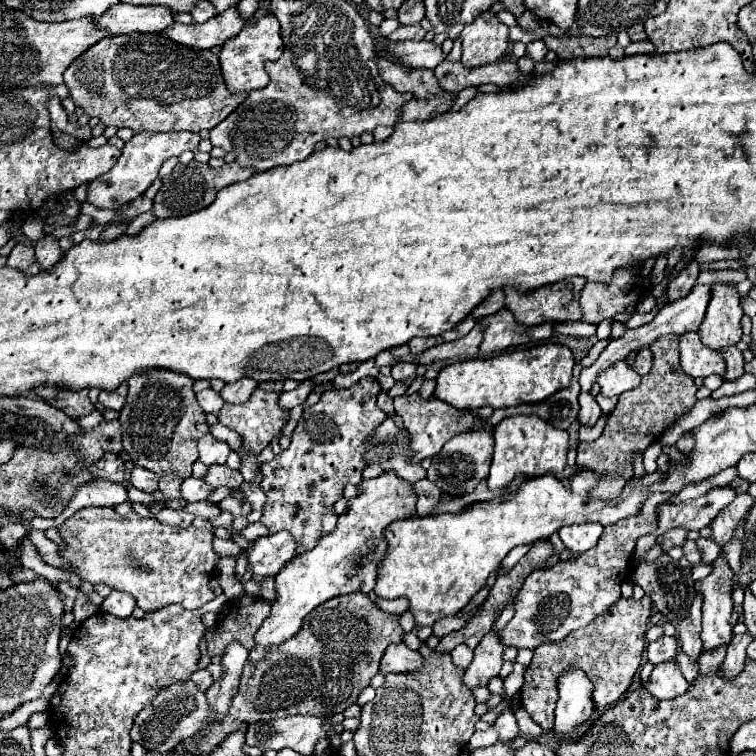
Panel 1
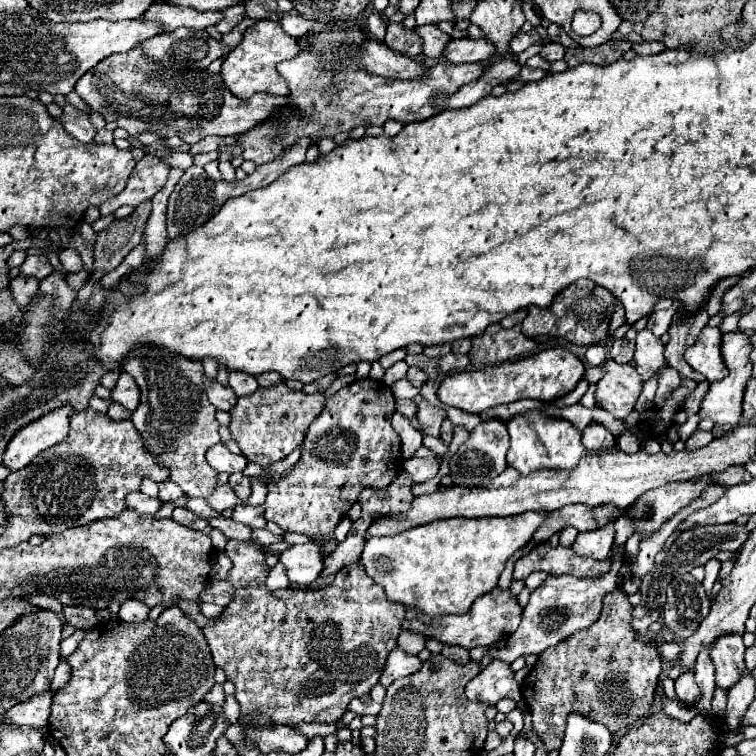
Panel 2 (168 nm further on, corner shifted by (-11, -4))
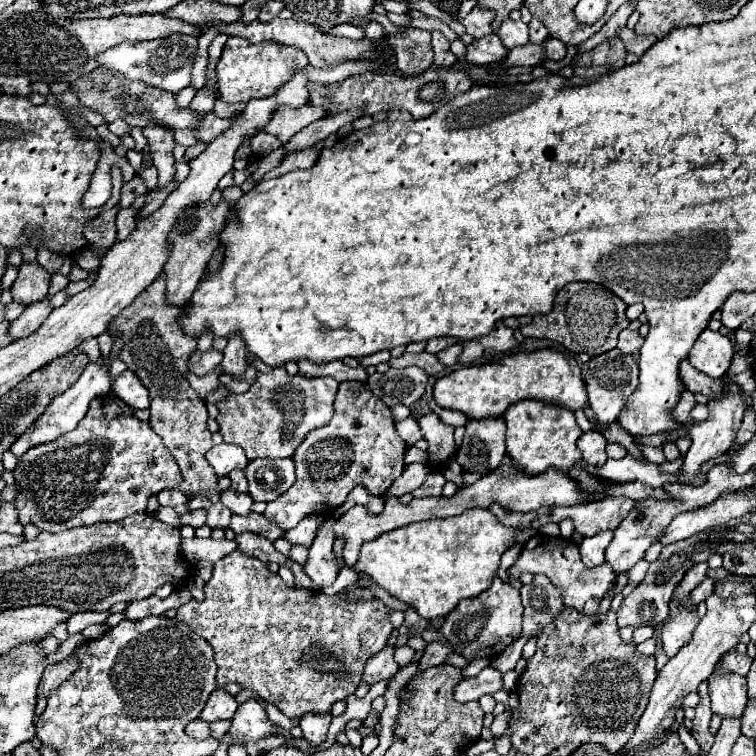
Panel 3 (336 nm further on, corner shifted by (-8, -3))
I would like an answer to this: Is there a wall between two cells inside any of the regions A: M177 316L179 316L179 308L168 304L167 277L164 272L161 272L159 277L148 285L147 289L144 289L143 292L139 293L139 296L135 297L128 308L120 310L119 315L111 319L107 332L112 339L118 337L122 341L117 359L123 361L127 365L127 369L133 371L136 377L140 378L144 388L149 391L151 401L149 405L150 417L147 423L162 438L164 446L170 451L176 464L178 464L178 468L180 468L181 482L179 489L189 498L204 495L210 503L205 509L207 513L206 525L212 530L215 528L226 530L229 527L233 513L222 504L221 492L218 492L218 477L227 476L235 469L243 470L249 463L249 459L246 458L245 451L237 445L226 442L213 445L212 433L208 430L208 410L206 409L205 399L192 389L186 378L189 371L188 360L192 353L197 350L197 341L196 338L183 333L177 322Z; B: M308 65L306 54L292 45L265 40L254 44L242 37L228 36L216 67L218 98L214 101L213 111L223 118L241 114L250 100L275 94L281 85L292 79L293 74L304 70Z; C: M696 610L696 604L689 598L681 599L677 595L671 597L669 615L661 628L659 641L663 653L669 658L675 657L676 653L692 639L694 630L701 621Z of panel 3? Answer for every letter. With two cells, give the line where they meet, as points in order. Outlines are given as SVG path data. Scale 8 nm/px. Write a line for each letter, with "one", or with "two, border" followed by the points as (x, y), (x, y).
A: two, border (213, 446), (204, 454), (204, 458), (217, 477)
B: two, border (218, 97), (225, 103), (242, 103), (245, 105)
C: one

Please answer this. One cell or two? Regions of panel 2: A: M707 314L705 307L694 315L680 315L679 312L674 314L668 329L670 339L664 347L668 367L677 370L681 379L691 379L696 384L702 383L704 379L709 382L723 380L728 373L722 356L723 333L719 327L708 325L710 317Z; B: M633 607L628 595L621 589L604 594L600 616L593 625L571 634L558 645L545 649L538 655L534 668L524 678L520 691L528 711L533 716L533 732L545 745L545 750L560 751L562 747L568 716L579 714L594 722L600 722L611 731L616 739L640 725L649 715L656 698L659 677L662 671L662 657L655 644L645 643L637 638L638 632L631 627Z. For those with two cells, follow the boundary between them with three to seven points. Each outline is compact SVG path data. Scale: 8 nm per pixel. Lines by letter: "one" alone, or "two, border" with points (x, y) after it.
A: two, border (707, 325), (698, 333), (695, 343), (683, 354), (683, 358), (704, 378)
B: one

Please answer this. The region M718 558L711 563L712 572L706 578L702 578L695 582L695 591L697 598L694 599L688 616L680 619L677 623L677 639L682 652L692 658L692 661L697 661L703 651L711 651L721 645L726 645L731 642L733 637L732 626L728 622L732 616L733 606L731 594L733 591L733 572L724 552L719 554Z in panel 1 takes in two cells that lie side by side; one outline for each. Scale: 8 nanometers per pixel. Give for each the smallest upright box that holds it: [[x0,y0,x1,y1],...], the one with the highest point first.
[[695,552,733,651],[676,595,703,661]]

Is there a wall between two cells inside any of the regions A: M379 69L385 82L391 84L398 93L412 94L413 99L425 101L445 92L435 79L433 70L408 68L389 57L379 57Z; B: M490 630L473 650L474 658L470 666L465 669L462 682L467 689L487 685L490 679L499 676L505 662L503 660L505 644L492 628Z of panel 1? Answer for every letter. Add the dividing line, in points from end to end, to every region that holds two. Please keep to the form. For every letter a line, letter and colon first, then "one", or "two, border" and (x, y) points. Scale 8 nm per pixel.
A: one
B: one

